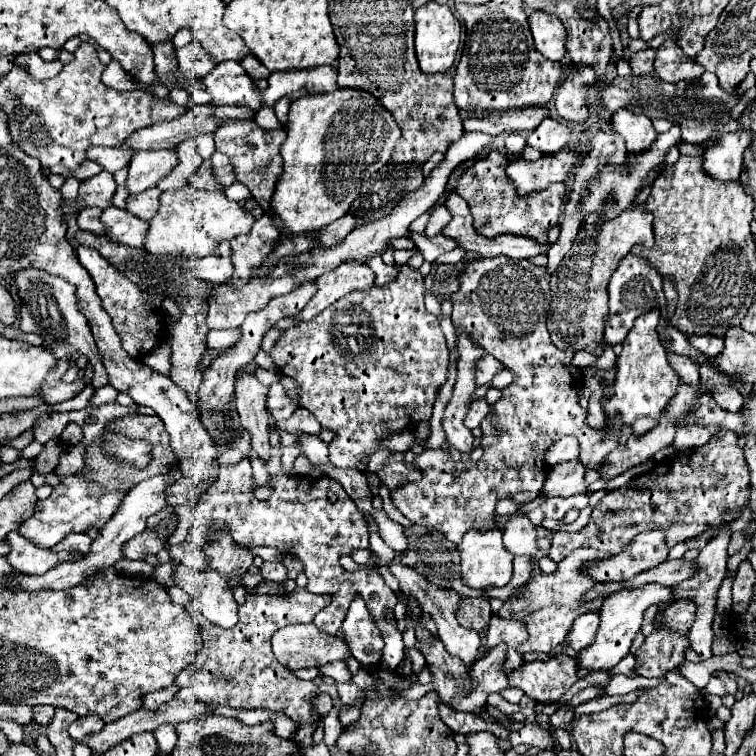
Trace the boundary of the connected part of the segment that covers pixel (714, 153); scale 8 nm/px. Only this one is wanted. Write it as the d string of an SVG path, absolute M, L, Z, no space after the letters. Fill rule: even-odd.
M751 131L725 133L717 145L705 151L703 167L707 169L707 173L711 173L711 177L721 177L723 181L739 179L739 173L743 169L743 153L751 145L751 141Z

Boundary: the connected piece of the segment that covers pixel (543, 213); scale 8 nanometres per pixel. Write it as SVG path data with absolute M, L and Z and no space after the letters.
M501 151L487 153L483 159L475 161L473 167L467 169L467 173L463 173L463 177L457 183L457 191L469 203L469 209L473 215L473 227L479 235L497 237L497 235L510 233L531 237L531 239L545 243L549 225L557 225L559 215L565 209L567 185L555 183L543 191L535 191L525 197L517 197L517 187L505 173L509 161L511 161L509 155L505 155Z

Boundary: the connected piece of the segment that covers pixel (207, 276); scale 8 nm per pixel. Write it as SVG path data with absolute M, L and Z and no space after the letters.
M223 241L211 255L197 259L195 261L195 275L209 281L211 285L227 281L233 275L229 241Z

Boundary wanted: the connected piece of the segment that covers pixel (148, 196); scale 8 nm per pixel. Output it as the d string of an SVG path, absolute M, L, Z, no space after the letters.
M153 187L135 197L127 197L127 211L145 221L151 221L155 217L155 213L159 211L159 195L161 195L161 191L157 187Z

